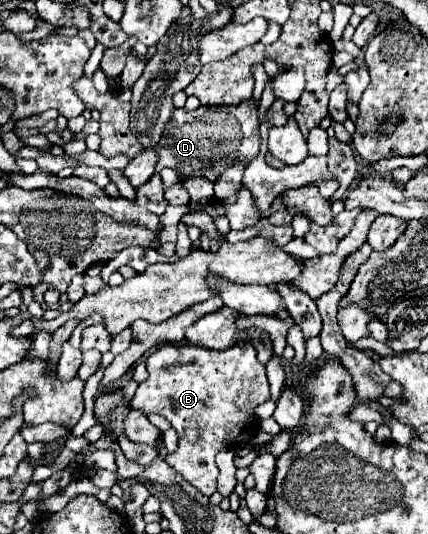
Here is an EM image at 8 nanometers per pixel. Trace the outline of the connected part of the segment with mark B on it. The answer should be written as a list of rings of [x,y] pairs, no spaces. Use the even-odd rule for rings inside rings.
[[[251,344],[231,346],[227,350],[209,350],[201,346],[163,346],[147,358],[147,372],[149,378],[137,388],[131,406],[145,414],[161,414],[171,422],[179,436],[179,448],[177,452],[167,456],[167,464],[173,466],[201,494],[211,496],[215,492],[215,482],[219,474],[215,466],[217,452],[221,448],[247,444],[255,436],[259,426],[259,418],[253,412],[255,406],[271,398],[265,366],[257,360],[257,350]]]

